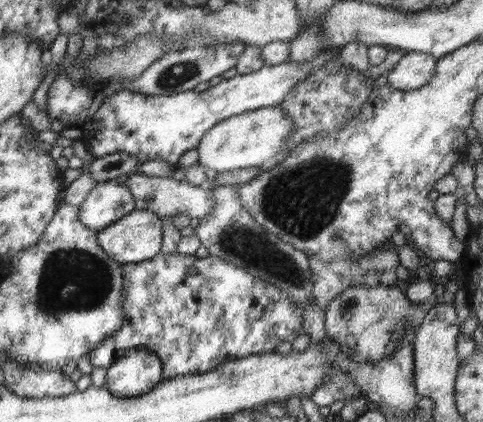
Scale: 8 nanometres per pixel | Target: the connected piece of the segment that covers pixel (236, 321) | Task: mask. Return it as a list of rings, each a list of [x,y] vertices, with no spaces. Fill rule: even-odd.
[[[160,251],[150,261],[122,263],[121,269],[125,278],[122,297],[124,321],[120,323],[120,329],[110,333],[102,343],[89,351],[88,356],[94,367],[108,369],[124,353],[144,348],[162,360],[162,379],[172,379],[212,371],[228,360],[275,351],[280,341],[292,343],[299,335],[304,334],[302,313],[284,291],[219,257],[208,255],[199,258],[178,253],[168,255]]]

